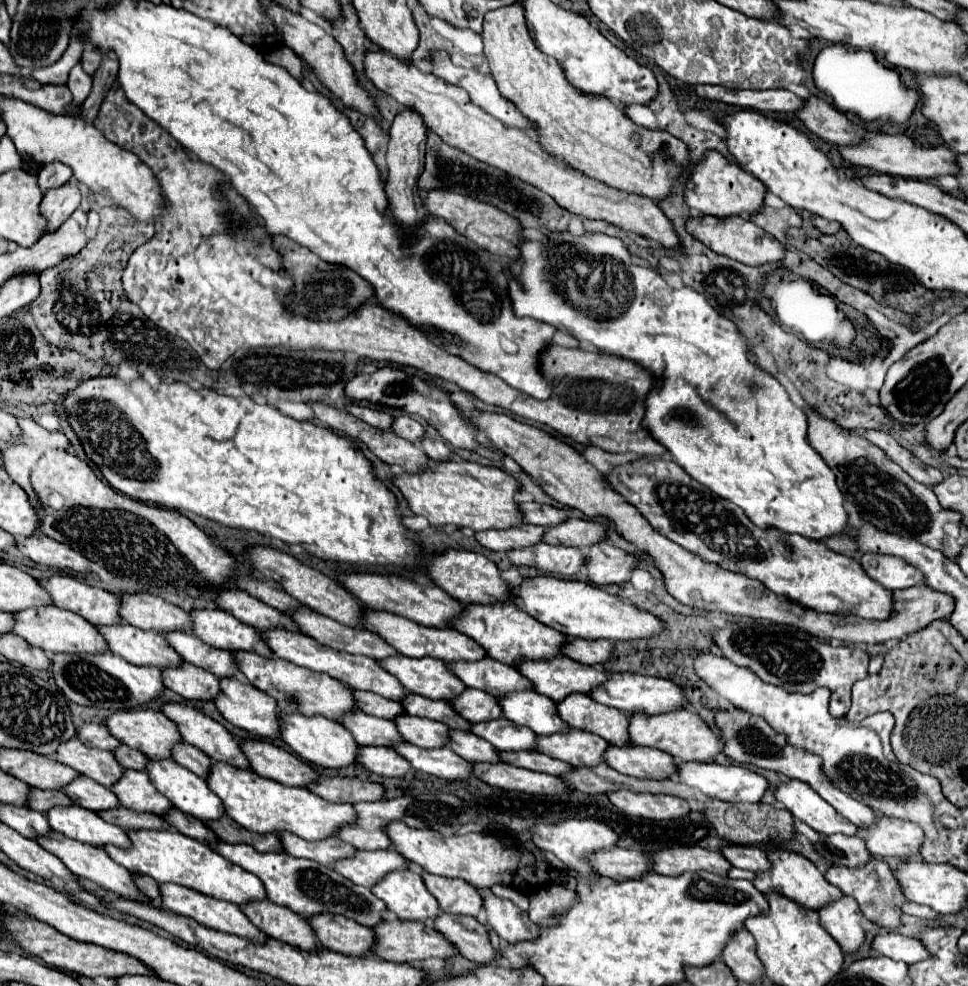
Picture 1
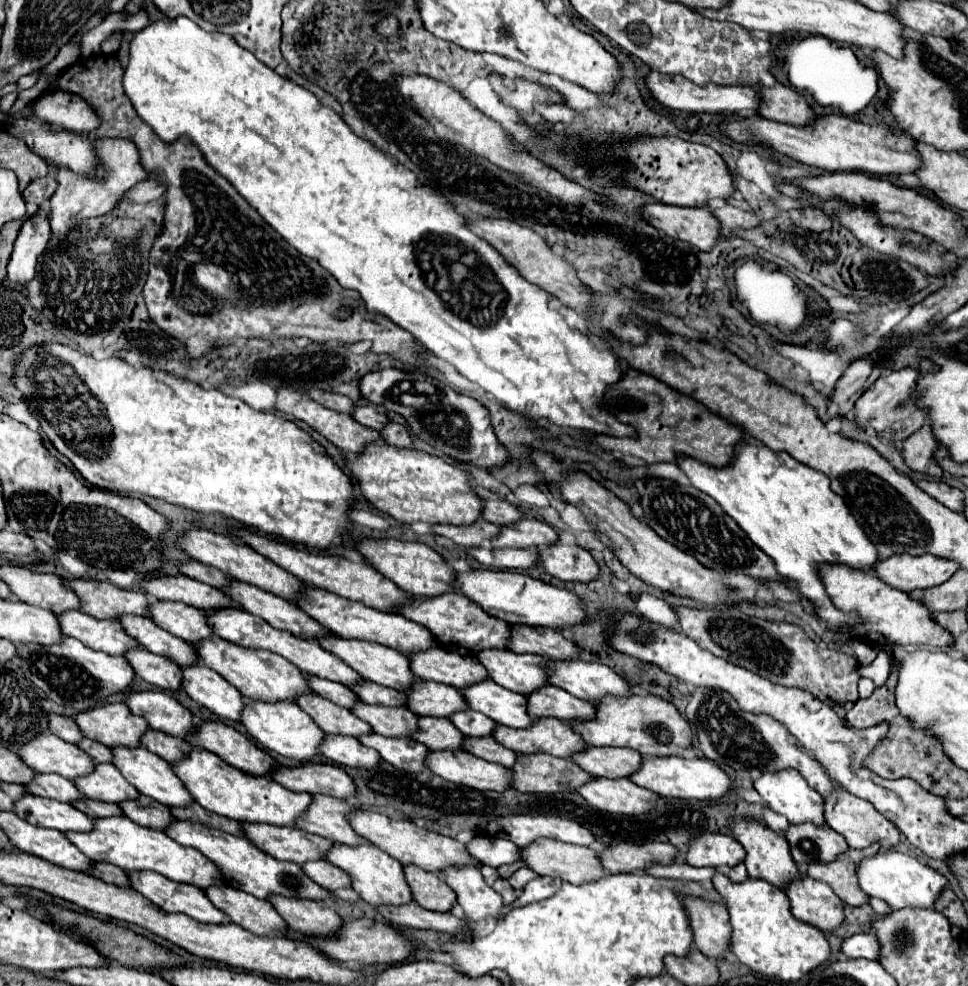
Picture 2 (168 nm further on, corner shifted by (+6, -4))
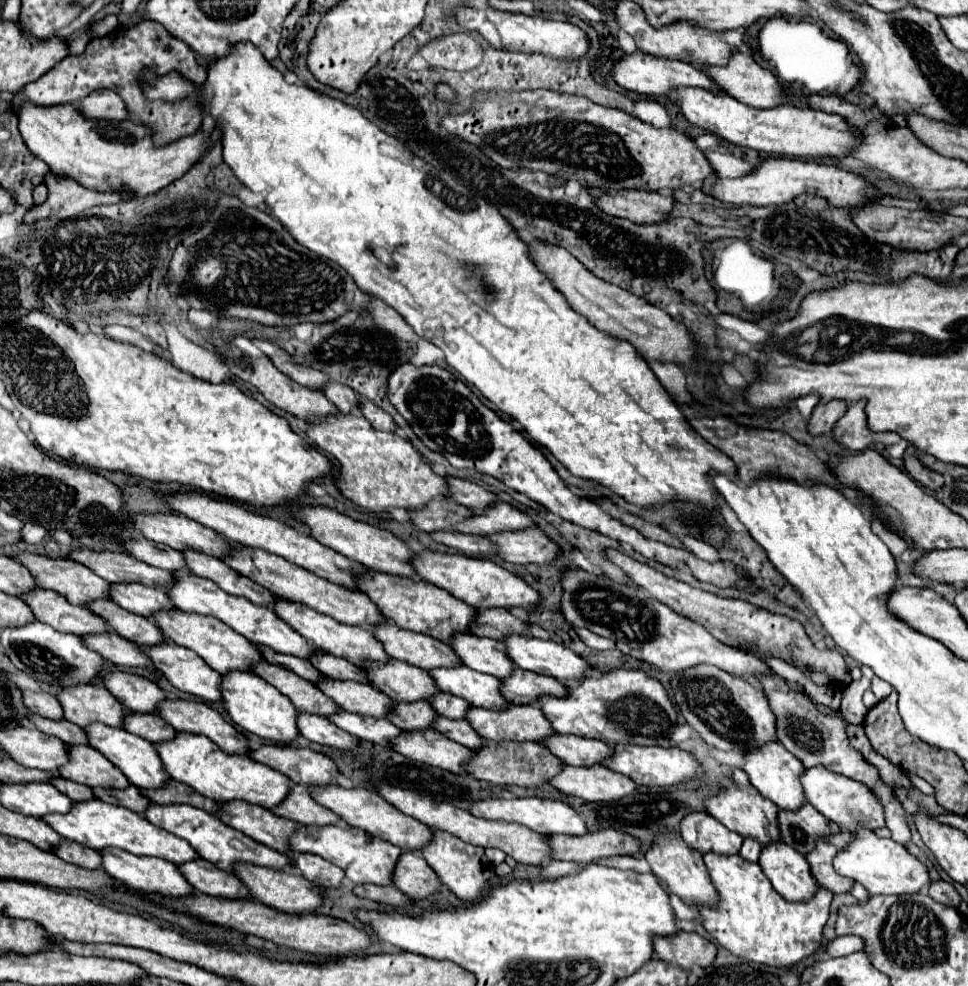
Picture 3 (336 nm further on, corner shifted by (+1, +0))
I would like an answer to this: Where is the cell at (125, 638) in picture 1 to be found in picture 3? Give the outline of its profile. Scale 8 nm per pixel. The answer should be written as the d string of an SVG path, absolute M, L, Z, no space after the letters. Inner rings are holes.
M33 589L19 597L29 605L31 613L37 621L47 623L61 633L87 635L87 633L95 633L95 631L101 633L101 631L109 629L101 617L93 615L85 607L71 605L67 599L63 599L55 591Z

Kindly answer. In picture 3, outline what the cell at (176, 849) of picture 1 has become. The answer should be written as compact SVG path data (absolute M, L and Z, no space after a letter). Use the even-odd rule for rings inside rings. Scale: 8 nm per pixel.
M99 799L85 801L85 803L73 803L69 813L65 813L65 815L45 815L41 819L45 823L49 823L61 837L77 841L77 843L81 843L85 847L91 847L95 851L101 851L105 847L119 847L119 849L125 849L133 855L161 857L161 859L171 861L175 865L199 857L187 841L175 837L173 833L167 833L161 827L151 825L143 815L139 815L131 809L119 807L119 805L103 803Z

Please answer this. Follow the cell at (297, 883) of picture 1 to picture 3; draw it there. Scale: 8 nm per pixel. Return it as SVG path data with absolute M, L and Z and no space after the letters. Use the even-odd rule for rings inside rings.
M149 803L145 817L149 823L185 839L189 845L195 847L195 851L199 853L199 857L211 861L215 867L223 869L223 871L233 871L235 863L255 863L255 865L263 865L263 867L287 867L289 859L257 841L253 841L251 837L243 835L241 831L221 823L215 815L209 815L203 809L197 807L189 807L187 803L171 803L171 805L159 805L159 803Z

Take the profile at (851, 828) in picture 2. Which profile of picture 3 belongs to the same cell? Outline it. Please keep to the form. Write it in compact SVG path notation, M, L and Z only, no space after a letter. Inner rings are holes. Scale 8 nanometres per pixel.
M811 767L805 769L799 775L805 799L819 811L823 813L827 819L831 819L833 823L853 831L857 825L865 825L869 829L879 829L885 827L885 815L883 815L883 807L877 801L877 797L859 781L853 781L845 775L833 773L825 767Z

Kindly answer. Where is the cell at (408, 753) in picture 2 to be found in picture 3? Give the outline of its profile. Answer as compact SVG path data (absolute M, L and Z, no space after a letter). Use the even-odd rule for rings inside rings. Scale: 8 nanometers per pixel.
M339 709L339 715L335 715L331 721L347 733L373 741L373 743L379 743L379 745L389 745L389 739L397 737L401 733L401 729L397 729L387 719L369 719L367 715L353 715L353 713L341 711L341 709Z

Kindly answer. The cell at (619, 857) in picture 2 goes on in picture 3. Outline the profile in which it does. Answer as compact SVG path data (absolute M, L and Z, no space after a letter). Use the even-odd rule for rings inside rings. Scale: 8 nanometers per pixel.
M615 829L585 833L583 837L547 835L547 843L551 849L551 859L575 861L575 863L593 863L601 857L629 855L639 851L641 845L631 835L625 835Z

